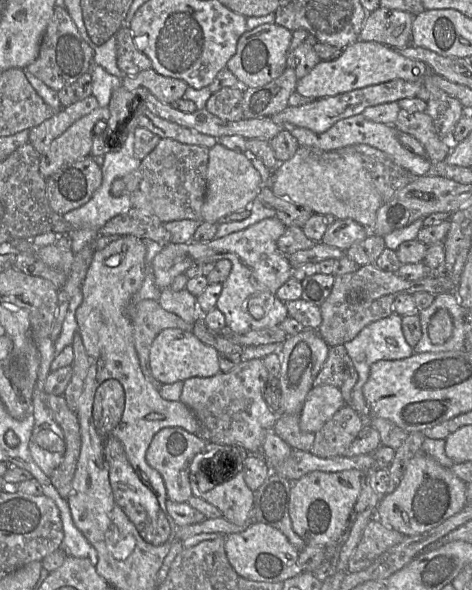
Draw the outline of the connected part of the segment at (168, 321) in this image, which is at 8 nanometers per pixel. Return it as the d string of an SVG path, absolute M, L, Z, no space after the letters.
M145 299L134 307L134 317L131 320L135 349L145 378L159 390L162 383L157 381L150 369L150 348L157 335L168 328L179 328L193 332L194 325L183 320L178 315L168 312L158 300Z

